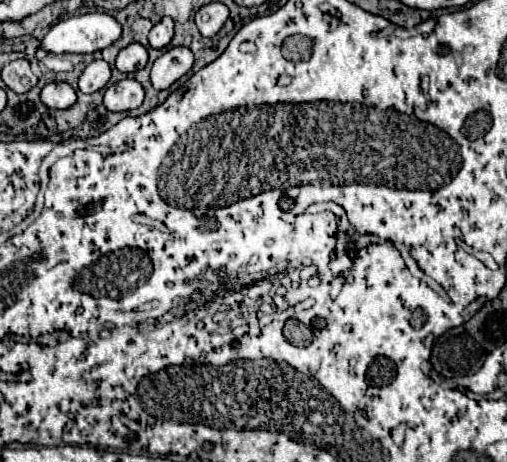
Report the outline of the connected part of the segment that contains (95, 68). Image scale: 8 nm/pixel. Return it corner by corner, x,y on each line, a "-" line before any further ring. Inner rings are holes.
102,59
92,61
80,75
78,79
78,89
82,93
94,93
98,89
102,89
110,79
110,65

